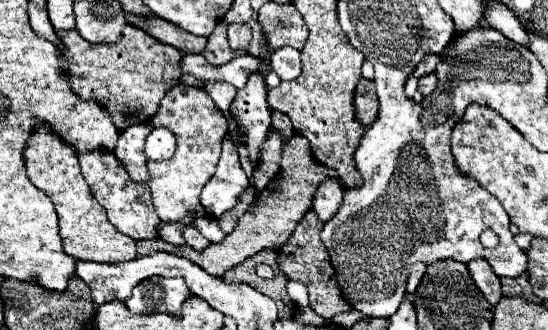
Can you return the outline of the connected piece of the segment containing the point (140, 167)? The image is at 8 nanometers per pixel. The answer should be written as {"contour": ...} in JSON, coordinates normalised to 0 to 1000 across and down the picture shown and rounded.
{"contour":[[[254,373],[254,379],[232,385],[217,409],[210,470],[214,470],[214,482],[221,482],[221,494],[228,500],[228,512],[235,518],[243,548],[257,548],[257,555],[272,548],[261,439],[265,439],[265,415],[272,409],[276,391],[279,391],[276,373]]]}

